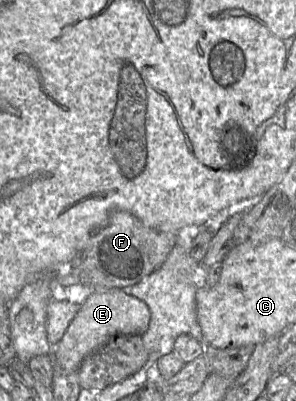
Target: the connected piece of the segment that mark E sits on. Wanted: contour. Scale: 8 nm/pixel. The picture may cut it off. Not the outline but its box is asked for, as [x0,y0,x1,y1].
[53,289,150,373]

